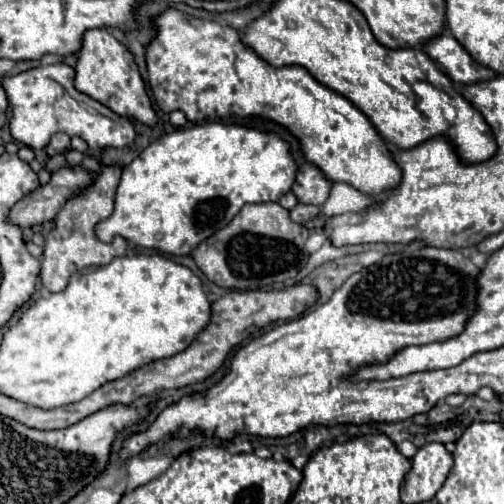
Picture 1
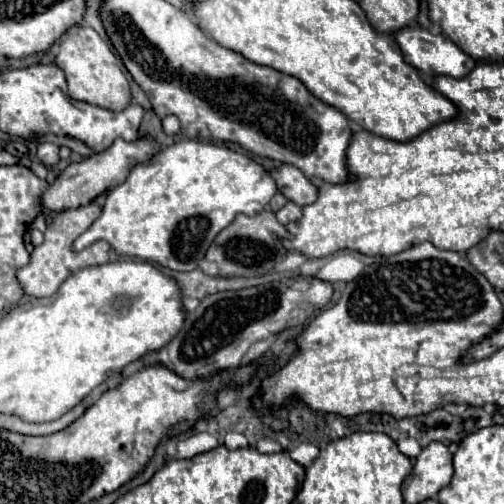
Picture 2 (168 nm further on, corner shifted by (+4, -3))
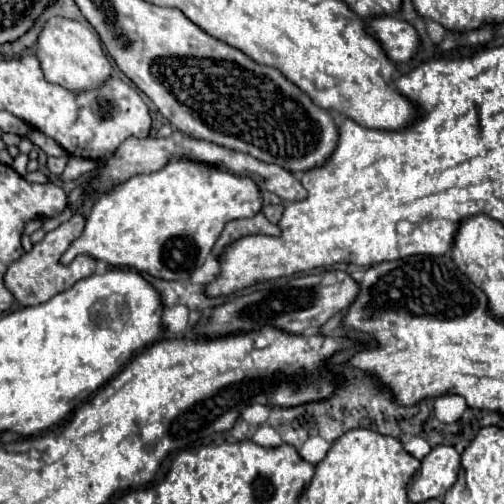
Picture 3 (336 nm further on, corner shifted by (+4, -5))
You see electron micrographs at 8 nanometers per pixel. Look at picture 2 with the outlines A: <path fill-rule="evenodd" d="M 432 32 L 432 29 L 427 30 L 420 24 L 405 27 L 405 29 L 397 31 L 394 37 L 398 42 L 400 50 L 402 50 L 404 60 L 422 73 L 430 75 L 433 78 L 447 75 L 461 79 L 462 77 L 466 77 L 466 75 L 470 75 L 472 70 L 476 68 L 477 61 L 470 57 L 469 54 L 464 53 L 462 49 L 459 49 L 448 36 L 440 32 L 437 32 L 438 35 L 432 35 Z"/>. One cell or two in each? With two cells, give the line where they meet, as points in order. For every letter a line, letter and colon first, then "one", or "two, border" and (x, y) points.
A: one

